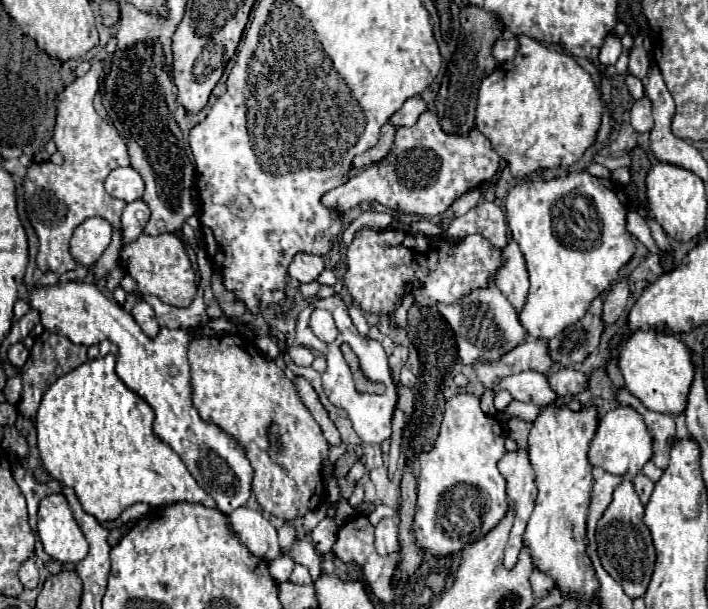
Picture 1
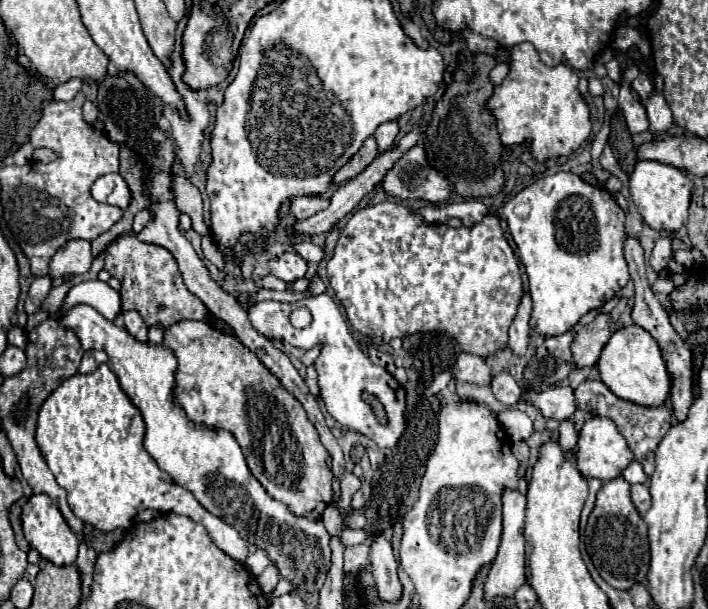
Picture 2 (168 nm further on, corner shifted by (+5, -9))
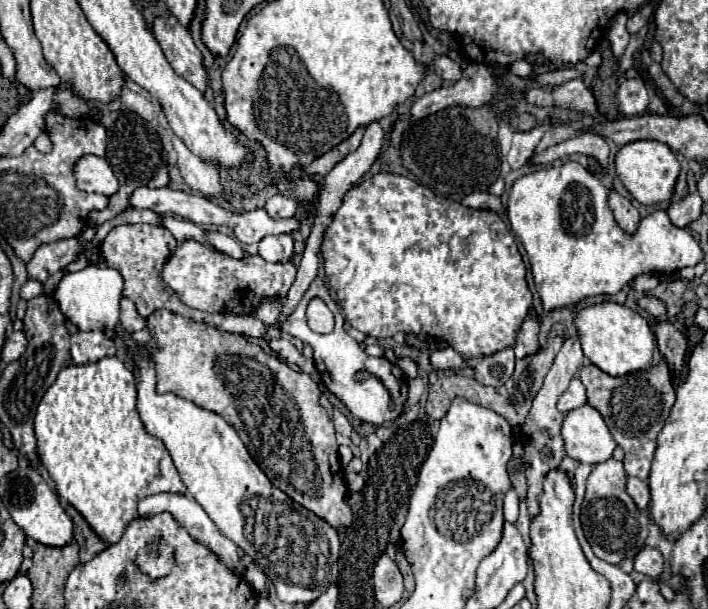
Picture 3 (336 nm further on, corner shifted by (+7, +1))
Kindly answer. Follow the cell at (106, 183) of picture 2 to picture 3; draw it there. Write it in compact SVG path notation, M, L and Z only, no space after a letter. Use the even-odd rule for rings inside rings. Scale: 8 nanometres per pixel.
M86 155L76 163L74 169L78 189L86 193L102 193L102 195L114 195L118 191L118 179L114 177L110 165L106 159L96 155Z

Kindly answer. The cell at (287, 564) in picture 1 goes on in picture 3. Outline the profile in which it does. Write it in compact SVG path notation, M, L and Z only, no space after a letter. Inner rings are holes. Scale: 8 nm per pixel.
M256 565L256 567L248 569L248 571L244 573L244 579L252 585L252 589L254 589L256 593L260 593L260 591L262 591L262 587L268 583L268 577L266 577L266 573L262 571L262 567L260 567L260 565Z

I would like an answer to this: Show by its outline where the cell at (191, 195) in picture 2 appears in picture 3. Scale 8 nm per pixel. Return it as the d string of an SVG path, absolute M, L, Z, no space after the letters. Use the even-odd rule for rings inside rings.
M112 111L100 119L100 123L108 131L108 147L106 147L106 159L110 167L114 169L116 177L120 179L120 189L110 197L110 205L104 211L92 211L88 215L88 223L92 227L100 227L102 223L114 219L122 211L130 207L130 193L138 187L168 187L170 175L168 175L168 163L166 163L166 151L162 149L160 137L156 129L144 121L140 115L132 111Z

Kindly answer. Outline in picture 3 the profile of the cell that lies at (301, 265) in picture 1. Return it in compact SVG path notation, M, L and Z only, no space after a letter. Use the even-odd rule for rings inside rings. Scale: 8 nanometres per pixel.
M270 235L260 243L260 257L270 263L288 263L294 257L294 241L290 235Z

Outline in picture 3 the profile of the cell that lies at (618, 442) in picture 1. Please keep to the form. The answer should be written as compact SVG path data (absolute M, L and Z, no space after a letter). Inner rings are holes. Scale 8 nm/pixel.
M588 403L566 415L562 423L562 437L566 455L588 465L608 461L616 449L616 441L602 421L602 415Z

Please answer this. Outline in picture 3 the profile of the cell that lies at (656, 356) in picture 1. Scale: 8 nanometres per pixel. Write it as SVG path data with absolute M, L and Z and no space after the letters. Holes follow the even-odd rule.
M600 303L588 309L580 309L576 315L576 329L580 333L584 355L612 377L624 377L626 373L646 371L652 367L654 335L648 321L638 313L618 303Z

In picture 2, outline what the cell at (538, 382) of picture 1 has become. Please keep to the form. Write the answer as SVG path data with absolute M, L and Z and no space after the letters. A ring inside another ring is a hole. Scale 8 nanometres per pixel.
M556 385L548 391L536 391L536 395L522 393L522 401L534 403L536 407L540 407L544 417L552 417L558 421L570 419L574 415L574 411L578 409L576 399L574 399L574 389L562 387L562 385Z

